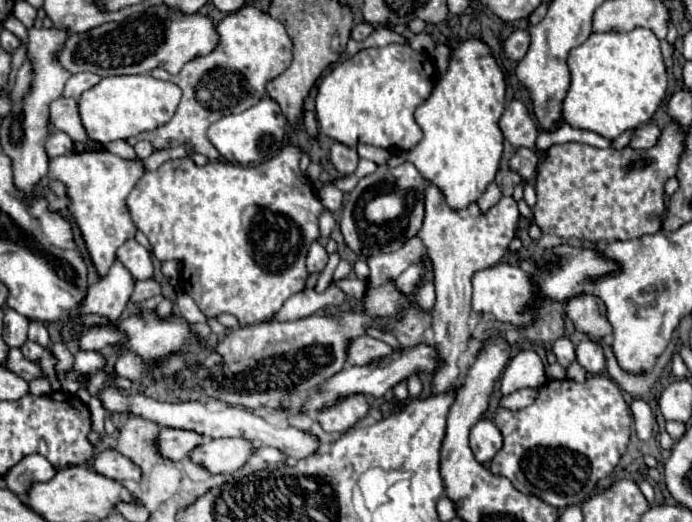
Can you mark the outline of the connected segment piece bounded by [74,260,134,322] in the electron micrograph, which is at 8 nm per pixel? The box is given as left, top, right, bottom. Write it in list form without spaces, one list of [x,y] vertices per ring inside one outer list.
[[[116,260],[110,266],[108,274],[98,278],[98,282],[88,288],[88,294],[82,306],[74,310],[74,314],[92,312],[92,314],[106,316],[114,322],[120,318],[122,310],[126,308],[132,290],[134,290],[134,278],[130,270]]]

